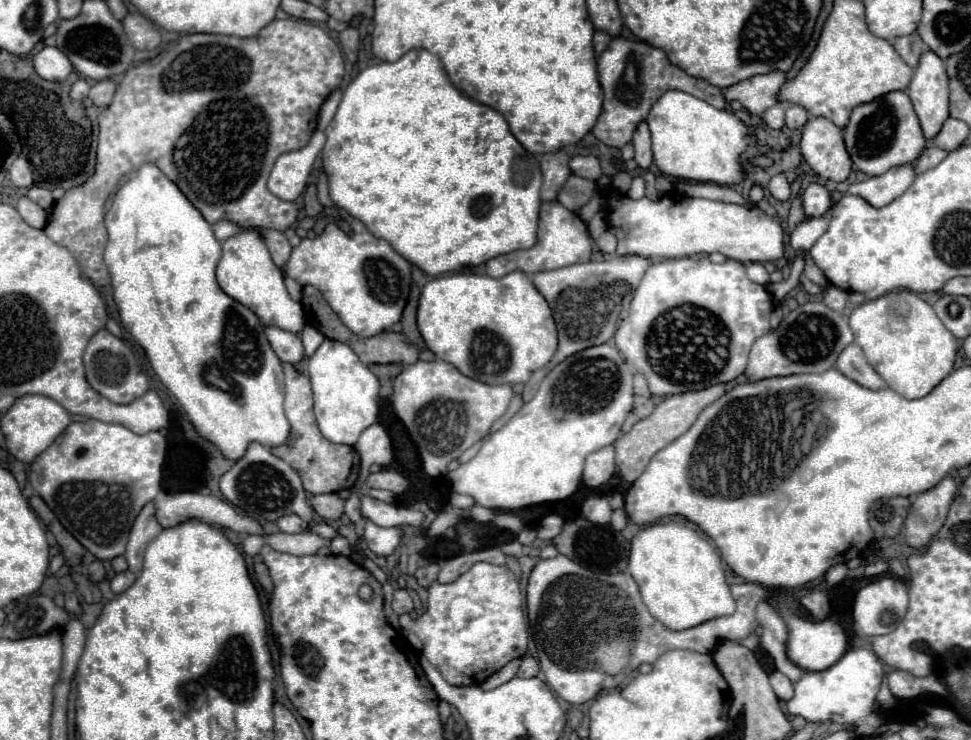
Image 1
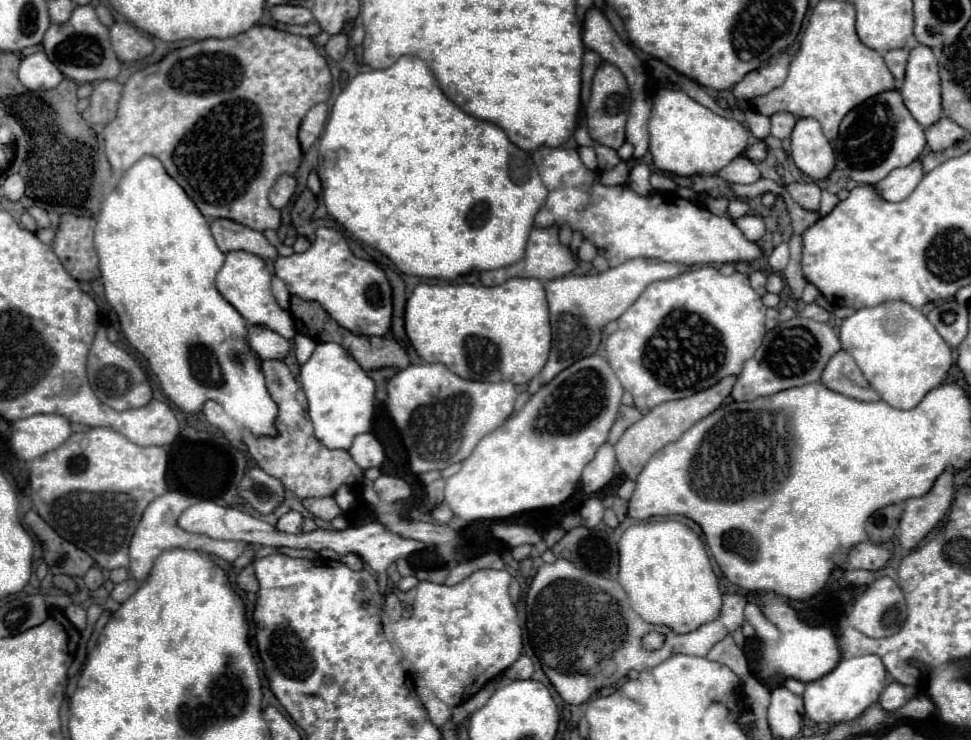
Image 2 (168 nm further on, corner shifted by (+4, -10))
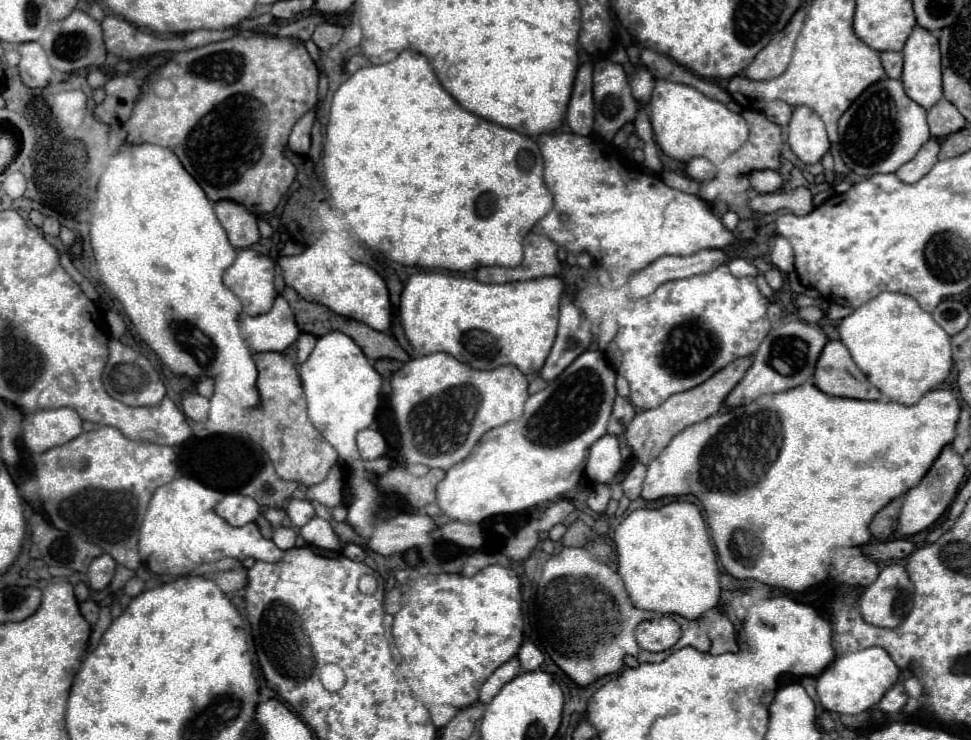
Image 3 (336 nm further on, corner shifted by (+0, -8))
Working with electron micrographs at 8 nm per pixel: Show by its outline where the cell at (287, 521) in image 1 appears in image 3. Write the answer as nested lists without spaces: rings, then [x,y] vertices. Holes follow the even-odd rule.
[[[292,499],[290,505],[286,507],[286,513],[288,513],[292,525],[296,529],[300,529],[300,527],[304,527],[314,517],[314,507],[306,499]]]

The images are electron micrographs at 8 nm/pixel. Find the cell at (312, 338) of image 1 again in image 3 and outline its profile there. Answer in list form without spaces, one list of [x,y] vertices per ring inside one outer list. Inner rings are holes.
[[[300,333],[296,343],[298,343],[298,363],[302,363],[312,353],[312,349],[316,345],[316,337],[310,335],[310,333]]]

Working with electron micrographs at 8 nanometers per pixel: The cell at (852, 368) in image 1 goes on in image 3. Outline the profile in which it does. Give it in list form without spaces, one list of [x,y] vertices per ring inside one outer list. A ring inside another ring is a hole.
[[[828,341],[824,347],[816,373],[814,385],[832,397],[852,399],[880,399],[880,391],[866,381],[866,375],[854,365],[850,351],[842,341]]]

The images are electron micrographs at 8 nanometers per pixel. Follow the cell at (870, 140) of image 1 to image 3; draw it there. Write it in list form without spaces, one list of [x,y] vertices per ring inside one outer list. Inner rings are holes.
[[[884,77],[870,85],[840,117],[840,155],[842,161],[858,175],[870,177],[876,173],[896,173],[908,163],[918,149],[932,139],[926,123],[926,111],[916,105],[902,87],[902,81]]]

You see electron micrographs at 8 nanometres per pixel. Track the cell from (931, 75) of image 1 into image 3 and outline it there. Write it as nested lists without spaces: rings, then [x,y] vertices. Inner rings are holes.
[[[914,27],[904,49],[902,83],[906,95],[926,111],[942,99],[940,49],[934,33]]]

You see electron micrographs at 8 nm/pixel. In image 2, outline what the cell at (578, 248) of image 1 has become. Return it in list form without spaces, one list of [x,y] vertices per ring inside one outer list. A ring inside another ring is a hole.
[[[558,227],[532,229],[524,257],[518,263],[508,265],[508,267],[502,267],[502,269],[496,269],[496,271],[482,271],[480,281],[486,287],[502,285],[506,279],[512,279],[512,277],[534,277],[534,279],[540,279],[540,281],[550,281],[550,279],[558,279],[562,275],[568,275],[570,271],[574,271],[574,267],[576,267],[576,259],[572,257],[570,249],[564,247],[558,241]]]

